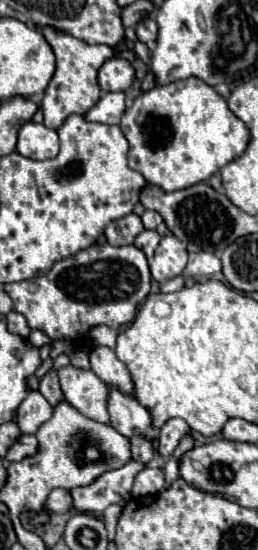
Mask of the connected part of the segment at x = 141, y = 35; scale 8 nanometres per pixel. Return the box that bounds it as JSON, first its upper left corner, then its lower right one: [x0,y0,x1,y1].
[137,17,157,45]

